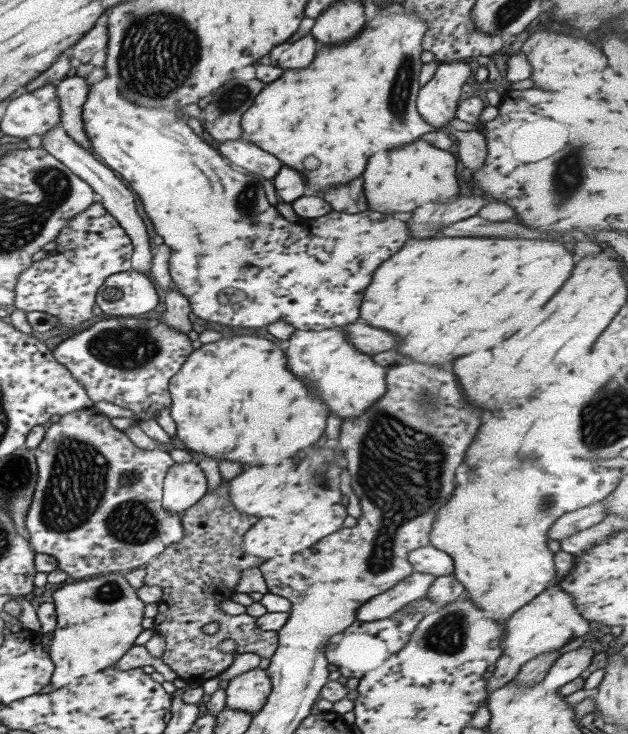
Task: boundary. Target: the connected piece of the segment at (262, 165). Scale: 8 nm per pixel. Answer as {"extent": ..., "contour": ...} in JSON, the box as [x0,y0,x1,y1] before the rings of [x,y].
{"extent":[217,132,283,180],"contour":[[[244,132],[235,141],[221,142],[217,150],[224,158],[228,158],[235,168],[253,172],[266,180],[274,178],[283,165],[277,156],[249,141]]]}

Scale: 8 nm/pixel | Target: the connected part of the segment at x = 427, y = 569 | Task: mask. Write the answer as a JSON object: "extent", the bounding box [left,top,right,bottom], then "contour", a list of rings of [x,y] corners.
{"extent":[408,544,454,577],"contour":[[[430,544],[411,550],[408,553],[408,560],[414,570],[435,577],[452,575],[454,572],[453,558]]]}

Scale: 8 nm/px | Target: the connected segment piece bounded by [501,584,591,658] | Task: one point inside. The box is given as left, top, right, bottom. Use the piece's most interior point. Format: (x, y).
(551, 620)

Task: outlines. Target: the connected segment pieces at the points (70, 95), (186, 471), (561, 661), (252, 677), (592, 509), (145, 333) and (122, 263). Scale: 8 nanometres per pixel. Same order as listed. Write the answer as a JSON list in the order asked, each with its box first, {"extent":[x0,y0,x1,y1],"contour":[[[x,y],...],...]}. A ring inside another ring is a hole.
[{"extent":[56,74,92,154],"contour":[[[77,74],[73,77],[64,77],[56,86],[56,92],[62,107],[62,116],[59,124],[80,146],[92,154],[91,142],[85,133],[82,120],[82,106],[86,104],[90,82]]]},{"extent":[162,462,208,517],"contour":[[[194,462],[175,463],[163,482],[162,504],[168,514],[181,517],[208,492],[207,478]]]},{"extent":[544,647,594,688],"contour":[[[578,647],[573,651],[561,654],[544,677],[544,684],[548,688],[564,686],[567,682],[578,678],[590,664],[594,656],[593,648]]]},{"extent":[224,667,272,713],"contour":[[[260,667],[253,668],[244,674],[231,678],[224,684],[229,709],[258,713],[262,710],[272,690],[272,681],[268,671]]]},{"extent":[547,496,611,542],"contour":[[[608,496],[606,500],[602,500],[600,503],[595,502],[590,506],[580,508],[569,514],[564,514],[550,528],[547,538],[561,542],[566,537],[574,535],[574,533],[584,531],[600,523],[603,517],[608,514],[607,510],[605,510],[605,502],[610,498],[611,496]]]},{"extent":[52,316,192,422],"contour":[[[140,316],[140,318],[111,317],[94,322],[90,328],[59,343],[52,354],[80,384],[83,384],[87,395],[93,402],[105,400],[116,406],[128,408],[134,412],[135,419],[140,422],[152,420],[160,410],[171,408],[169,382],[192,351],[192,343],[186,333],[178,332],[174,327],[164,324],[158,318]]]},{"extent":[13,201,133,332],"contour":[[[95,201],[93,202],[86,210],[82,210],[80,211],[80,214],[77,214],[74,218],[71,218],[70,220],[67,221],[67,226],[65,226],[61,231],[60,234],[56,237],[56,250],[48,253],[48,257],[46,257],[46,259],[41,259],[40,261],[36,261],[33,263],[32,266],[28,267],[22,274],[20,274],[20,276],[18,277],[18,282],[16,283],[15,286],[15,301],[13,302],[13,304],[16,306],[16,308],[23,310],[25,312],[34,312],[34,310],[39,310],[42,312],[47,312],[48,314],[52,314],[52,316],[57,316],[60,319],[60,322],[58,323],[58,325],[56,325],[53,329],[52,332],[55,332],[55,328],[60,328],[60,330],[76,330],[76,328],[80,328],[80,326],[82,326],[82,322],[88,322],[88,320],[90,320],[90,318],[92,318],[92,316],[94,316],[97,313],[97,308],[96,308],[96,302],[95,302],[95,298],[98,292],[98,289],[100,288],[100,286],[102,286],[104,284],[104,281],[109,277],[112,276],[112,274],[116,274],[119,272],[124,272],[127,270],[131,269],[131,256],[133,255],[133,244],[131,241],[131,238],[126,234],[126,231],[121,227],[121,224],[117,221],[117,218],[114,218],[114,215],[110,214],[104,207],[102,202],[100,201]]]}]

